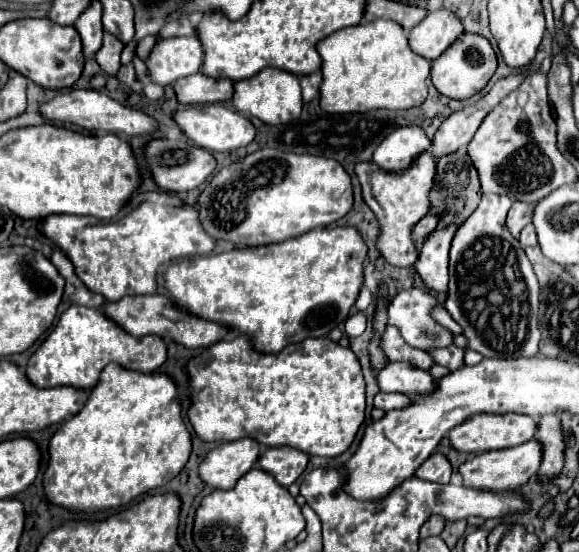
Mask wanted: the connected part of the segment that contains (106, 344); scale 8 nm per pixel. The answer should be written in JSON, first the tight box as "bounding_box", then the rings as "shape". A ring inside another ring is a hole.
{"bounding_box":[25,306,167,390],"shape":[[[69,306],[61,314],[53,332],[29,358],[25,374],[29,382],[37,388],[73,386],[73,388],[91,390],[97,384],[103,368],[111,362],[135,372],[155,372],[165,362],[165,358],[167,358],[167,346],[163,338],[157,336],[133,338],[115,322],[111,322],[101,310]]]}

